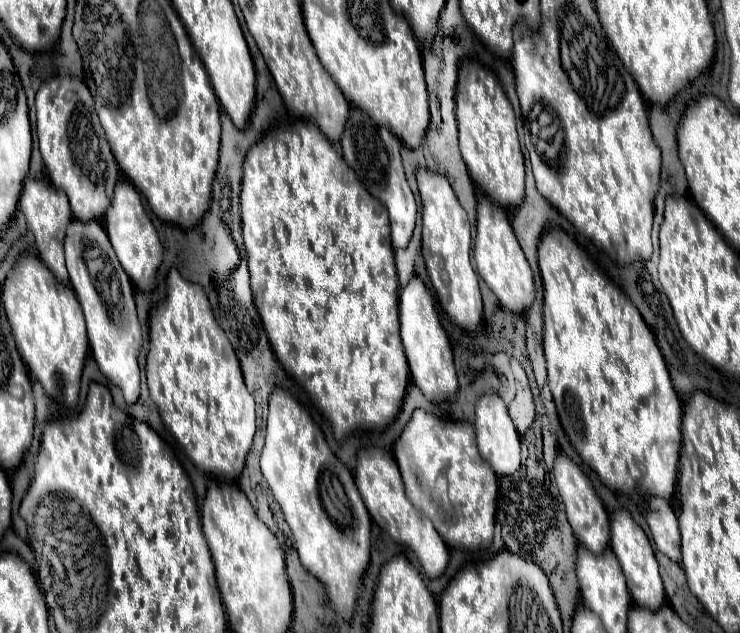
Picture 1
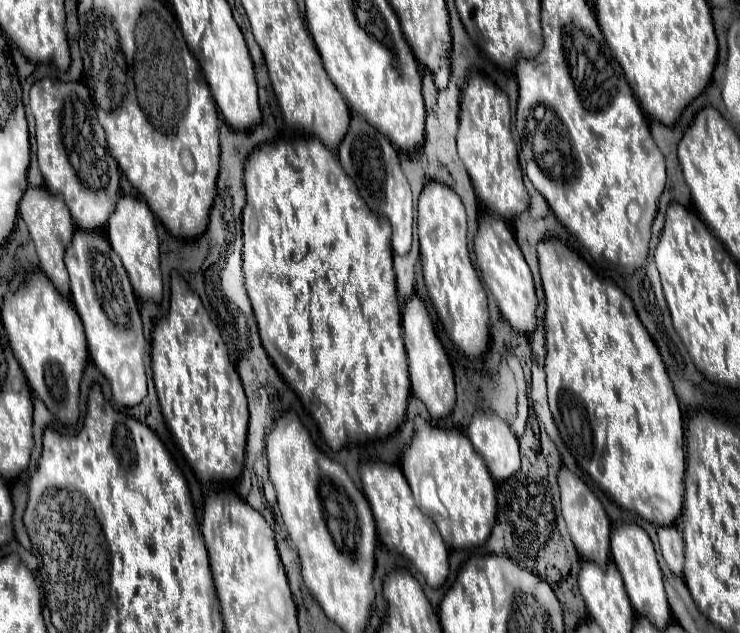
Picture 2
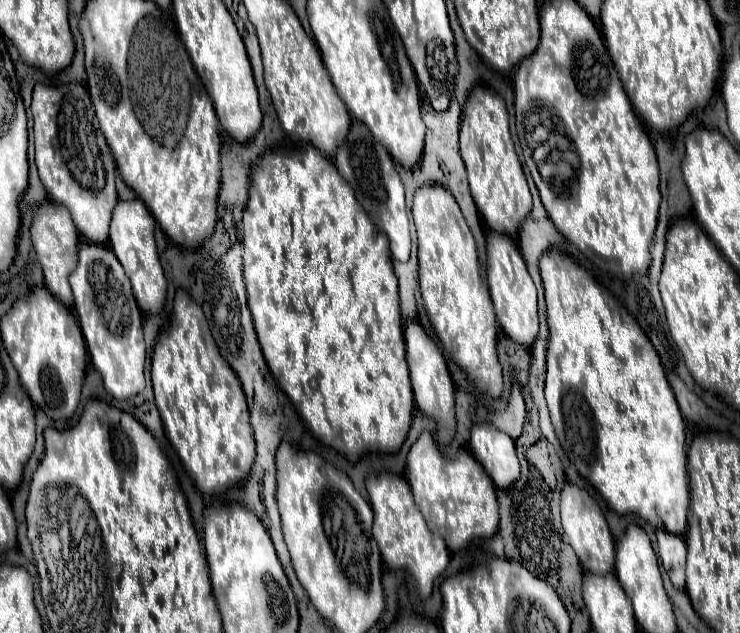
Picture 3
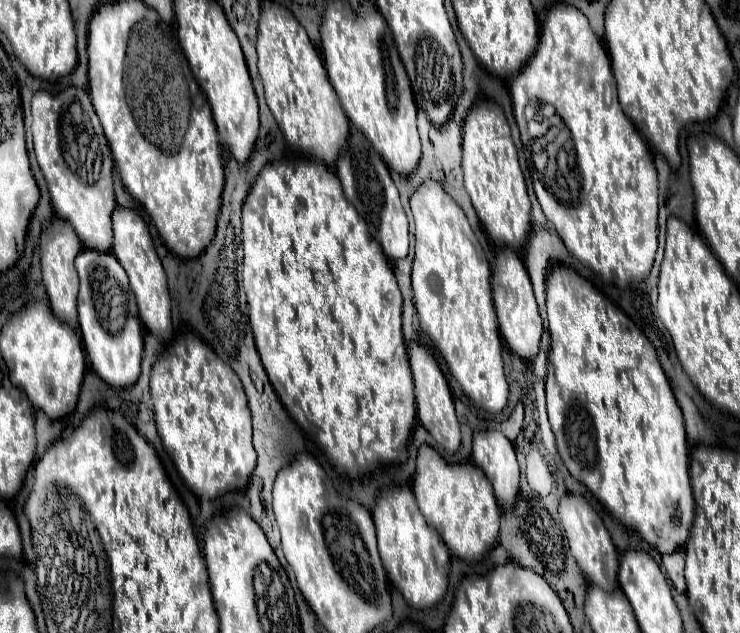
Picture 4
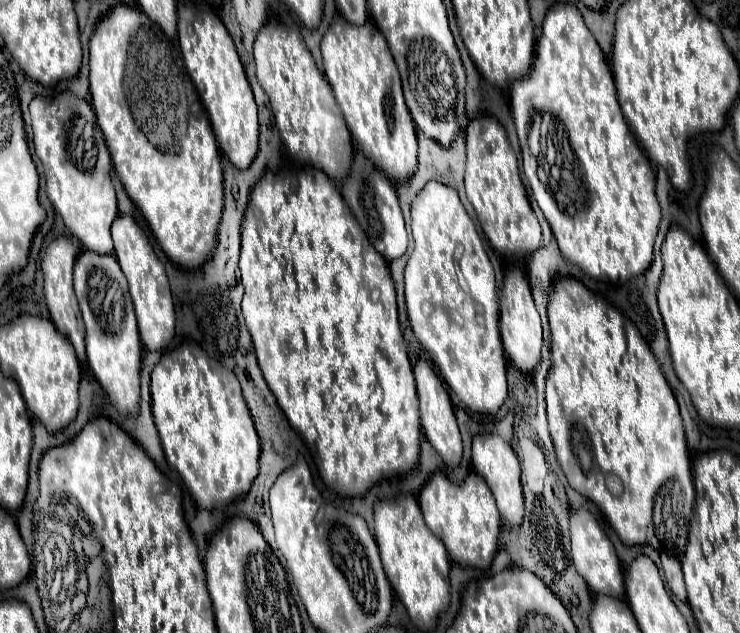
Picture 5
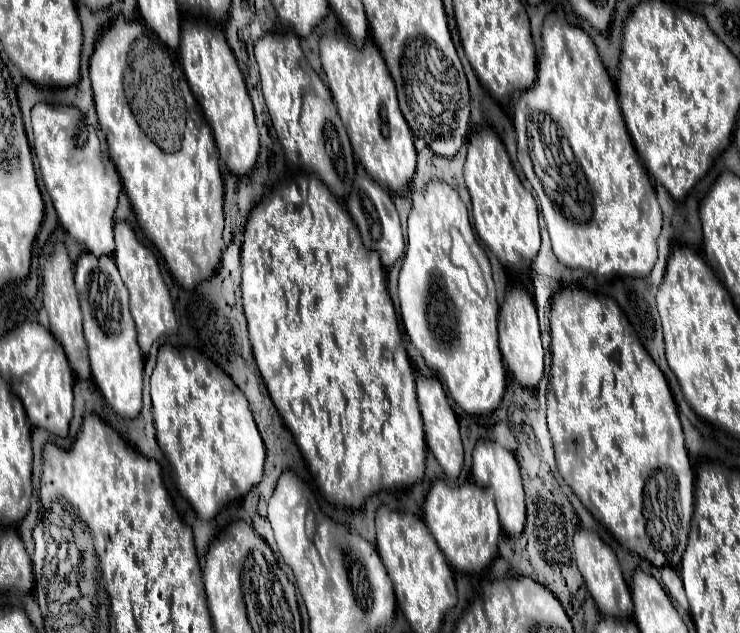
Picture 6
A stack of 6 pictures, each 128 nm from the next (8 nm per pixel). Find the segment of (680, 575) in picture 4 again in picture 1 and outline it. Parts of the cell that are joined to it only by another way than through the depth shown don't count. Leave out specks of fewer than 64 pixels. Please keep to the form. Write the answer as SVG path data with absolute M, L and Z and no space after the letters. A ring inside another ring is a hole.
M652 498L648 502L648 514L646 514L654 544L660 552L664 552L670 560L680 562L680 530L678 530L678 518L670 504L660 498Z

